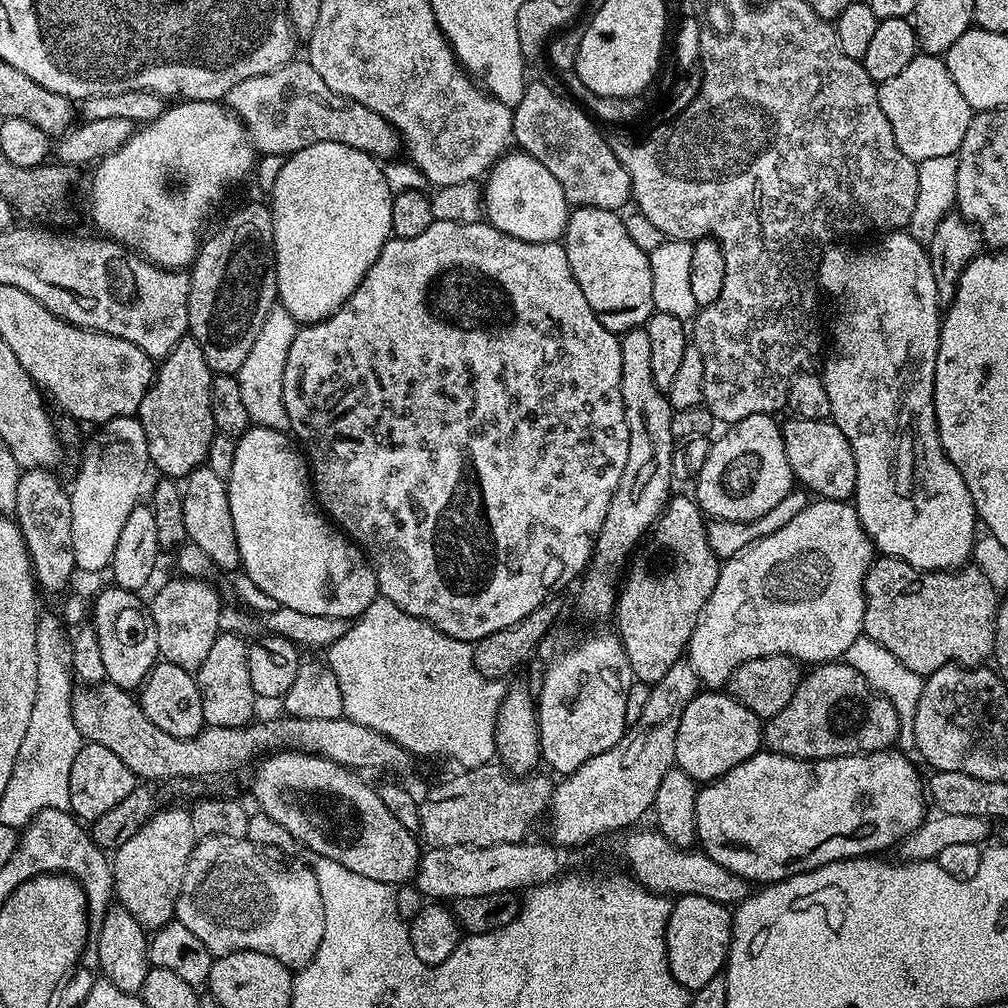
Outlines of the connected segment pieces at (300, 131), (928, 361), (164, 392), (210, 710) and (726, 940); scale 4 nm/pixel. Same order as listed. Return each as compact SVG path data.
M293 58L280 69L238 82L228 93L226 104L236 111L237 118L241 120L239 123L253 149L264 156L283 157L314 142L341 140L346 146L354 146L354 150L362 150L376 157L377 161L388 162L397 155L395 152L401 151L402 148L401 137L384 115L373 112L366 105L359 104L357 100L347 100L344 96L338 95L330 86L326 86L326 82L322 80L322 74L318 74L318 70L314 70L314 66L304 58L300 60Z
M907 230L889 232L883 239L877 248L868 248L865 252L829 247L820 264L819 279L826 280L840 307L832 324L836 353L832 360L825 362L822 379L830 397L830 419L846 434L854 450L854 507L875 551L880 556L905 560L921 572L947 572L959 569L973 555L978 517L970 490L954 462L950 462L938 434L934 382L939 327L935 323L926 325L924 340L916 340L916 312L924 312L928 320L934 319L941 307L940 295L934 286L934 272L930 270L925 245L919 244Z
M191 338L179 340L174 350L170 350L170 354L159 361L152 387L140 403L138 419L145 431L151 467L156 472L160 471L161 477L187 478L195 468L201 467L207 461L210 442L218 435L210 406L213 375L198 342Z
M221 631L217 635L214 646L206 653L202 666L195 670L196 685L202 694L202 714L207 727L238 727L253 723L258 697L254 686L250 686L246 671L246 654L248 644L240 641L235 631Z
M681 896L673 903L666 926L670 974L689 990L701 988L721 975L732 943L732 912L705 896Z

